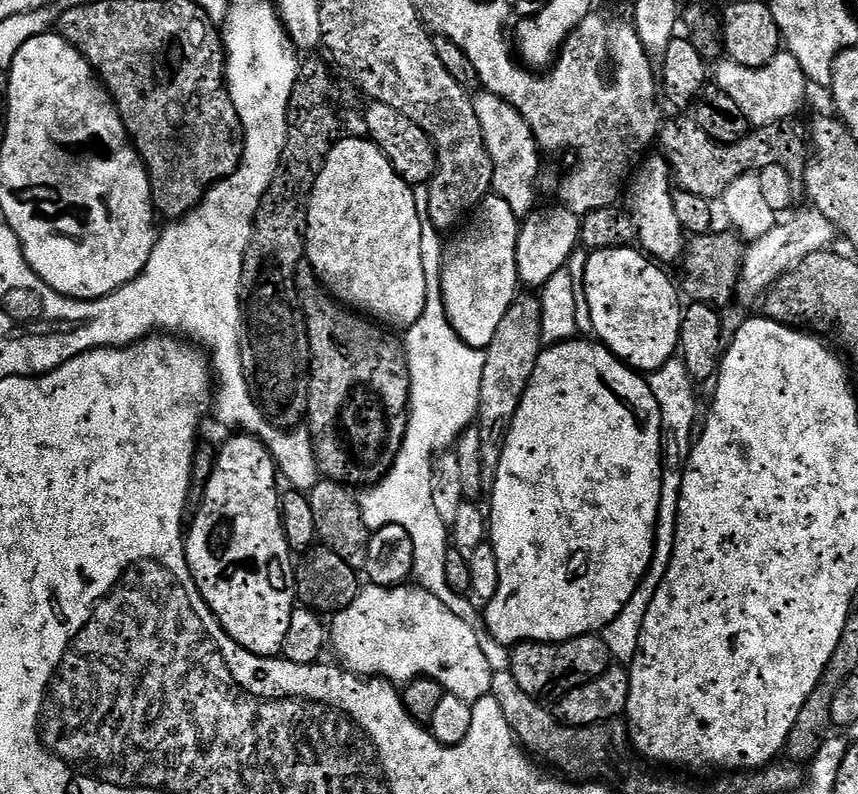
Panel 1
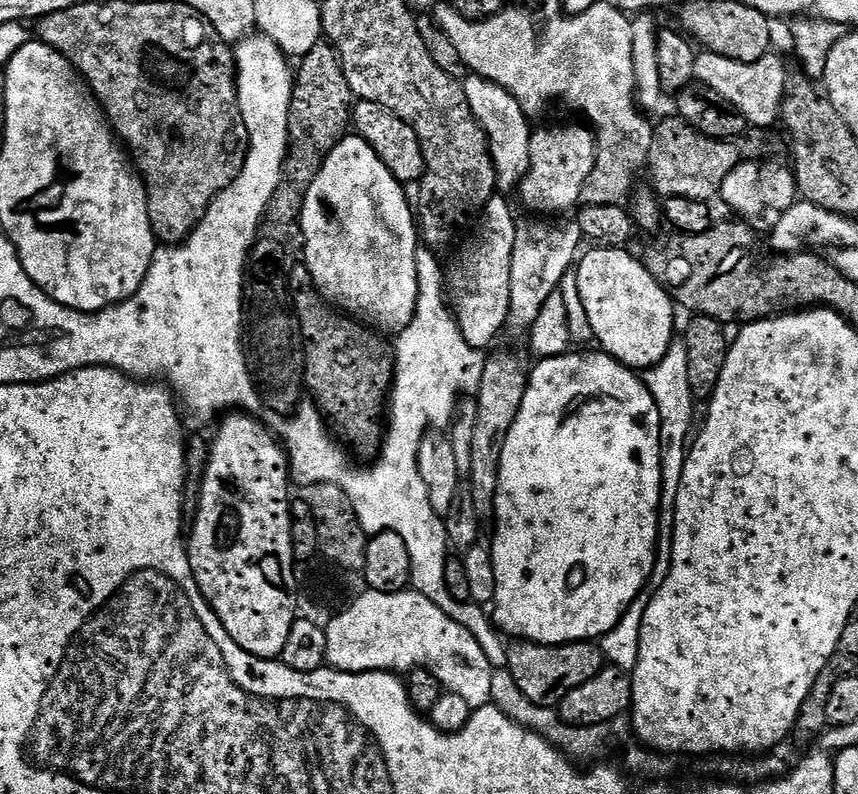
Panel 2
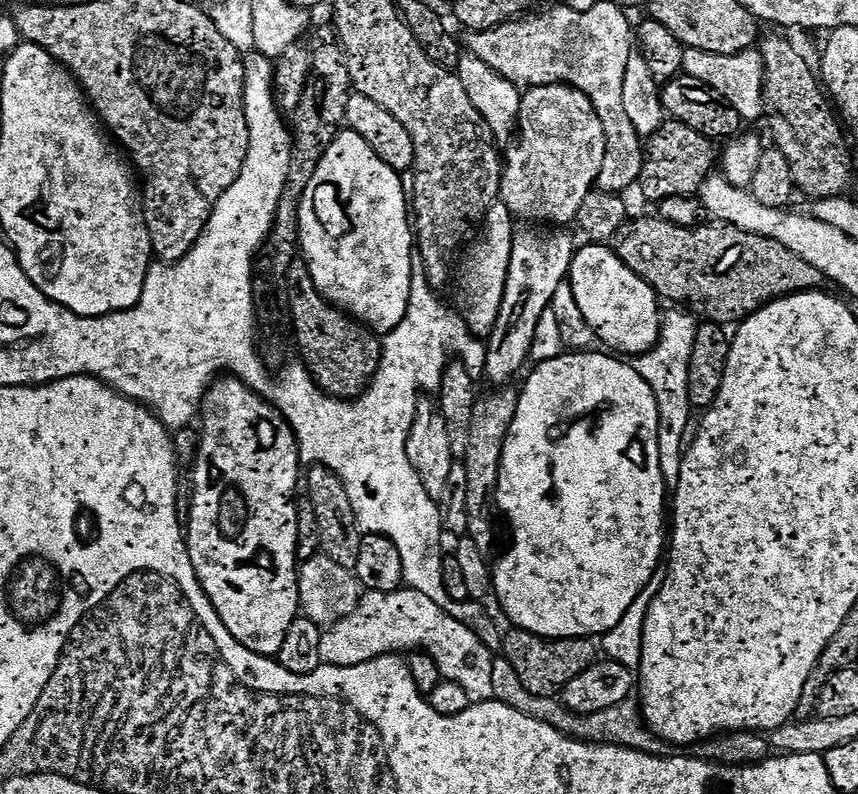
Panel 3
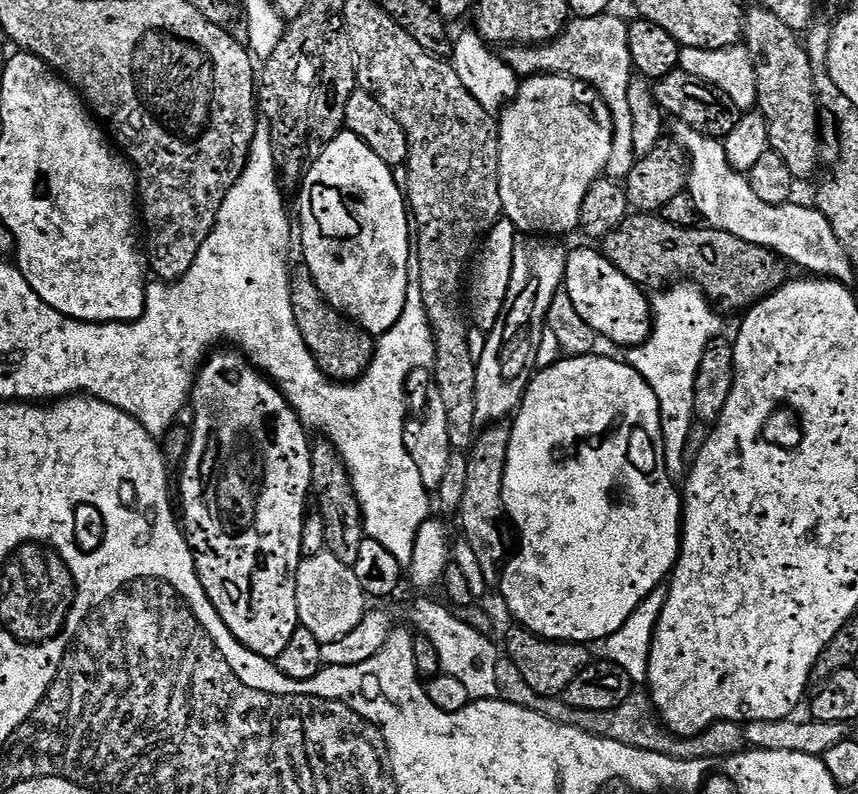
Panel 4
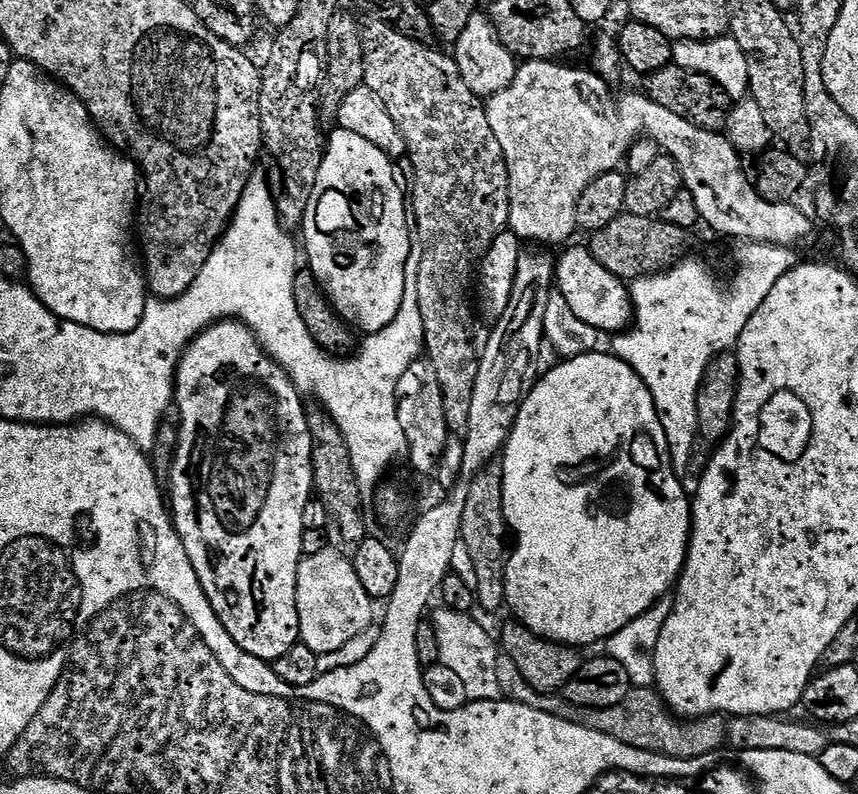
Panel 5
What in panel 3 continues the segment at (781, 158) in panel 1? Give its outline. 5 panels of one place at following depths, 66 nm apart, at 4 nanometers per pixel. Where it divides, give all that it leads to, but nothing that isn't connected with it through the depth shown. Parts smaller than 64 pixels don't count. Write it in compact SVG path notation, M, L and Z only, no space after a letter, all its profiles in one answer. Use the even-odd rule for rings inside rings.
M668 118L654 135L650 136L645 143L642 174L637 180L638 190L653 204L659 204L666 198L684 197L697 195L705 180L713 173L715 162L718 162L717 145L708 137L698 134L696 130L690 129L685 123Z

